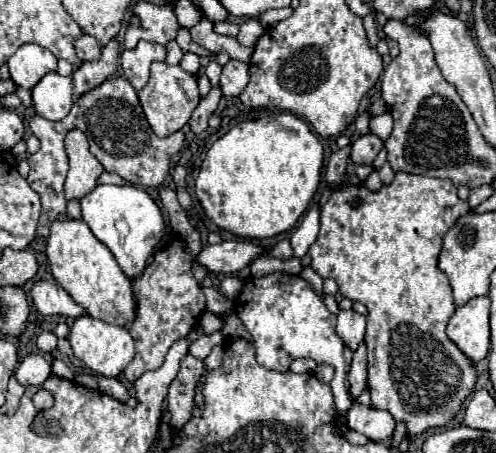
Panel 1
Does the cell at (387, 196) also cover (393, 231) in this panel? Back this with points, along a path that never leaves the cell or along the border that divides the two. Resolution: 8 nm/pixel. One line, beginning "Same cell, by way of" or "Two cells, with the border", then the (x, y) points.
Same cell, by way of (387, 214)

